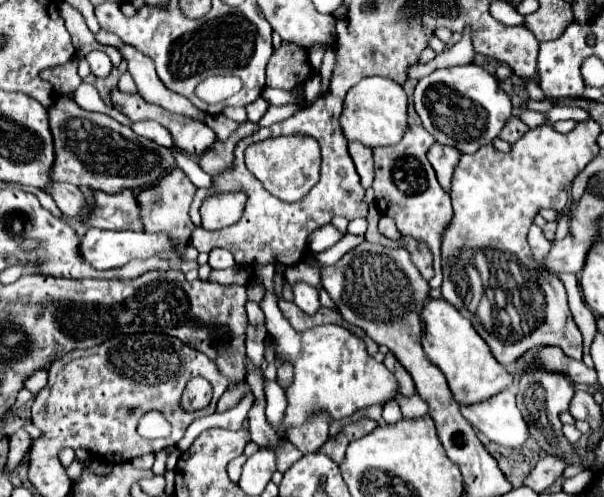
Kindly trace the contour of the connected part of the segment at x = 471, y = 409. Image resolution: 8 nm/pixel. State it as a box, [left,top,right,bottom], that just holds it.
[460,390,528,448]

